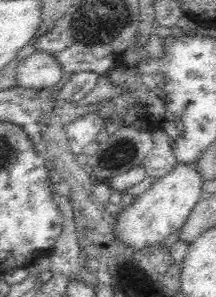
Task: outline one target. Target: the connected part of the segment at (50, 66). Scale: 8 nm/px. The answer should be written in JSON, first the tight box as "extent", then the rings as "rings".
{"extent":[16,51,63,90],"rings":[[[38,51],[19,60],[16,82],[19,87],[41,90],[54,88],[63,77],[63,68],[50,53]]]}

